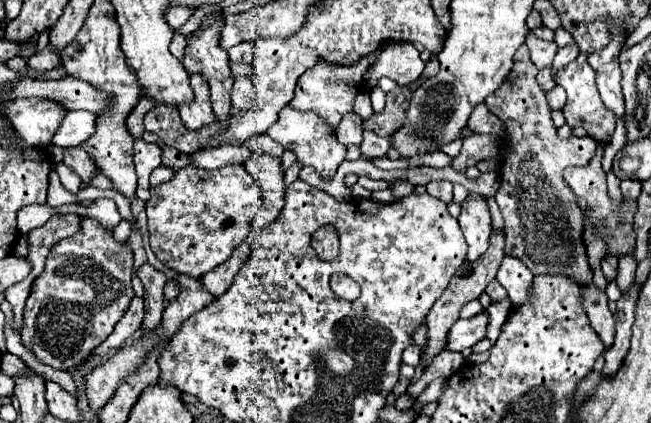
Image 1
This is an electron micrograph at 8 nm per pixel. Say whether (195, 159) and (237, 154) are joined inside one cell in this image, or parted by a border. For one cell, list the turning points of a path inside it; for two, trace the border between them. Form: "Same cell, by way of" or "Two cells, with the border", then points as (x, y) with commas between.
Same cell, by way of (212, 162)

